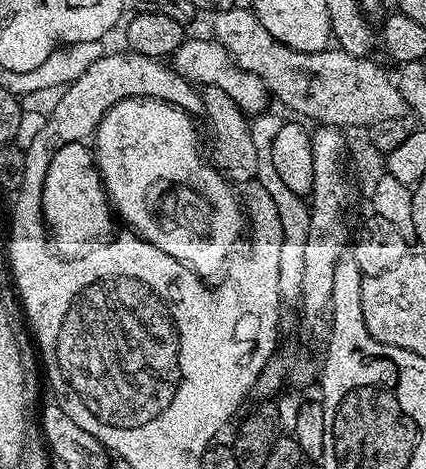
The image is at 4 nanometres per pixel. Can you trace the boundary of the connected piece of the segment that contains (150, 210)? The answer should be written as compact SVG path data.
M130 99L120 101L118 105L113 105L105 112L105 117L97 126L95 134L95 156L97 158L97 167L101 171L101 179L105 182L105 191L109 195L112 208L121 212L121 217L126 221L130 230L136 231L155 247L167 251L176 261L182 265L188 265L193 272L197 273L202 279L209 279L212 273L220 274L221 268L225 265L225 260L233 253L233 248L237 245L237 240L242 240L243 230L247 225L247 218L243 212L242 202L233 194L234 186L226 181L212 164L201 162L201 149L197 146L197 129L193 126L193 121L188 112L184 109L178 109L176 105L168 105L166 101L154 101L152 99Z

